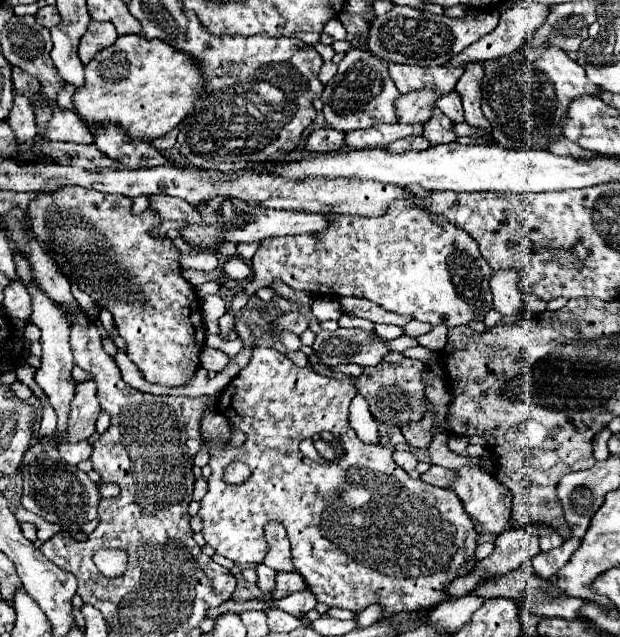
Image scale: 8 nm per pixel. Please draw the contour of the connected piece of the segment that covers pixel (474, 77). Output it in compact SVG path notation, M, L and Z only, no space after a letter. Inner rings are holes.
M474 61L474 63L466 65L462 77L456 83L456 91L462 97L466 121L470 125L474 125L474 127L480 127L480 129L488 129L490 131L488 121L484 119L482 109L480 109L480 99L482 99L480 81L482 81L482 77L484 77L484 65L482 65L482 61Z

